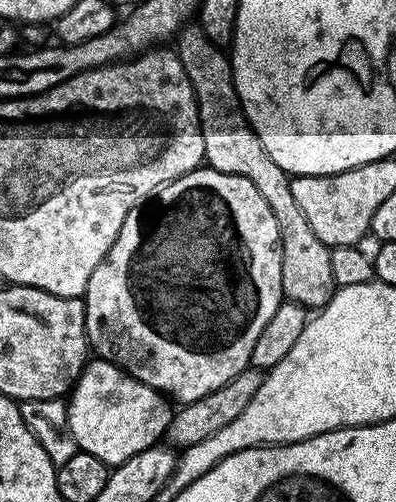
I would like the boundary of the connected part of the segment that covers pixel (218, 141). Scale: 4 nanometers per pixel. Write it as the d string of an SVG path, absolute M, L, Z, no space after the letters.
M189 23L176 34L174 52L196 93L207 168L223 173L236 173L250 179L250 183L258 187L262 199L266 199L270 211L274 211L274 219L278 219L284 297L309 311L323 309L338 288L334 270L330 267L332 249L322 243L318 235L314 235L310 223L306 223L306 215L302 215L302 210L290 191L289 174L284 173L282 167L274 163L274 159L270 159L266 147L262 147L262 139L258 139L249 125L248 117L240 107L240 96L236 94L229 54L207 37L199 23Z

